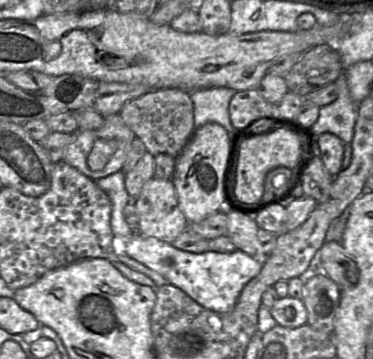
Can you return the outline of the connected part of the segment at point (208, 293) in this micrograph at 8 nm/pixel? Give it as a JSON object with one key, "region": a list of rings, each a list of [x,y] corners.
{"region":[[[118,171],[95,182],[111,200],[111,228],[115,237],[125,241],[126,255],[161,274],[170,284],[183,290],[201,306],[219,313],[230,312],[244,286],[260,273],[263,260],[240,250],[228,253],[206,251],[197,254],[177,249],[170,243],[142,233],[133,234],[124,217],[124,208],[131,201],[125,187],[125,173]]]}

